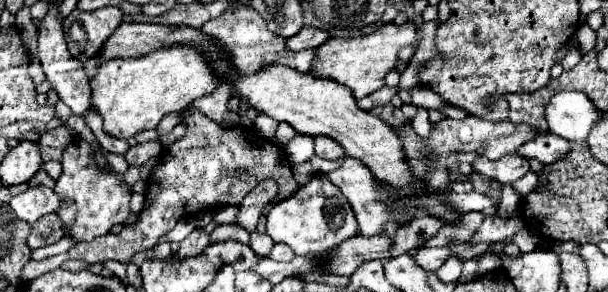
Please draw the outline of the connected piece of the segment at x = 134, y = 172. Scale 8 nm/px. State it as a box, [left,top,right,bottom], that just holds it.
[124,165,142,193]

